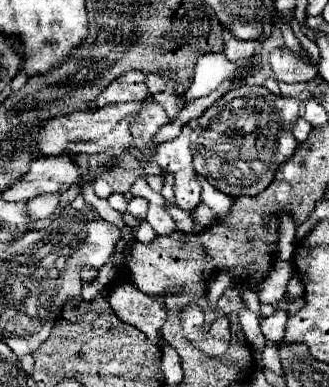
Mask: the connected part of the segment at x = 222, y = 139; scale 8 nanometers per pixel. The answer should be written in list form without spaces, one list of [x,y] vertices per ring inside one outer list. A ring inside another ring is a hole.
[[[239,85],[231,89],[219,103],[213,103],[195,123],[191,141],[213,141],[205,143],[201,155],[233,155],[233,167],[237,173],[223,175],[219,179],[207,177],[207,181],[227,193],[227,195],[259,195],[273,181],[281,163],[285,163],[299,147],[299,141],[293,137],[293,127],[299,119],[301,99],[277,97],[263,85]],[[261,129],[267,129],[267,139]],[[259,161],[259,171],[253,171],[253,163]]]

